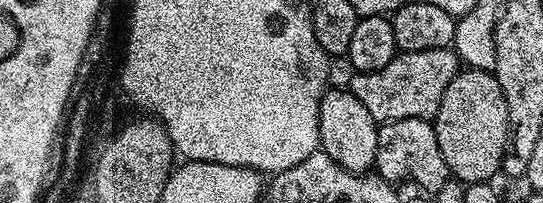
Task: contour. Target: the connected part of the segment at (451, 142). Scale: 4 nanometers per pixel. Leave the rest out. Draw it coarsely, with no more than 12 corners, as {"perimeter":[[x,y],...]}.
{"perimeter":[[457,71],[434,126],[460,183],[501,174],[508,106],[493,72]]}

